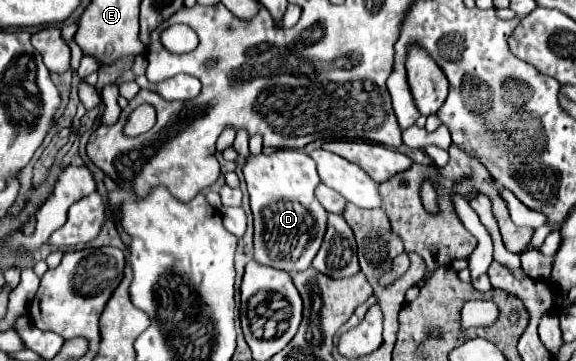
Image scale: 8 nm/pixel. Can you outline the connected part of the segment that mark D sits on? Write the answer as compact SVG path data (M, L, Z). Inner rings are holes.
M280 149L268 157L250 155L244 165L244 177L248 183L256 229L254 259L260 265L268 265L282 271L308 269L322 245L328 215L314 195L316 187L320 185L314 159L302 151L292 149Z

